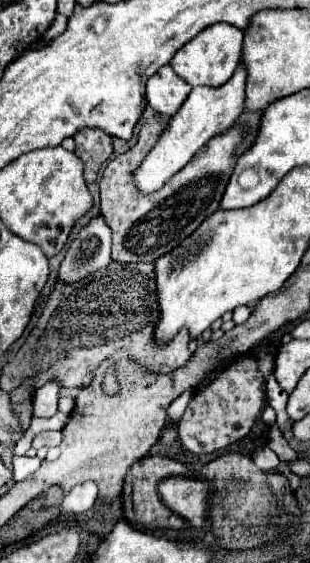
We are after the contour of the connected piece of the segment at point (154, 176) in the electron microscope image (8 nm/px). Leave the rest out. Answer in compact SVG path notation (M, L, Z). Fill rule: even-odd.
M239 63L233 77L225 85L217 89L195 87L189 93L183 107L177 111L177 115L169 121L157 145L149 151L141 167L135 171L133 183L137 185L137 189L141 189L143 193L153 193L155 189L159 189L159 185L163 185L169 177L173 177L211 137L229 129L237 121L237 117L243 113L245 81L247 81L247 69L243 69L243 63Z

